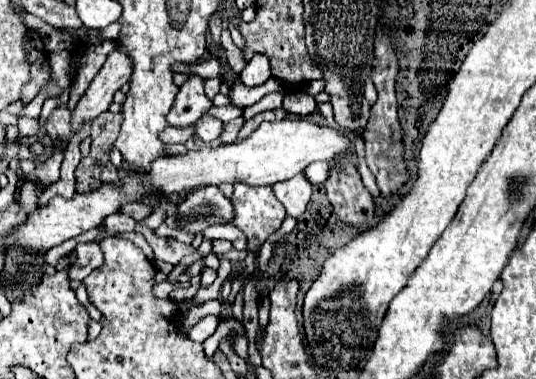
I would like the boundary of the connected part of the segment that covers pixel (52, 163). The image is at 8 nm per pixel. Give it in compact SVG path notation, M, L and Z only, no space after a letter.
M56 149L52 153L52 157L48 157L40 167L36 167L36 171L32 175L24 175L24 179L42 181L44 185L50 185L50 183L58 181L58 177L60 177L60 163L62 163L62 151Z

